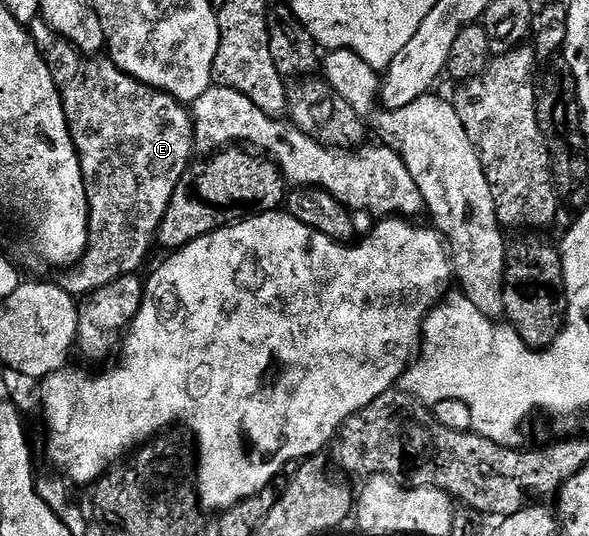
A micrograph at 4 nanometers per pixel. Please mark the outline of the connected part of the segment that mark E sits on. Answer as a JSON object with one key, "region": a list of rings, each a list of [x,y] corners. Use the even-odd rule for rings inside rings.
{"region":[[[43,18],[32,20],[30,34],[41,52],[46,53],[52,76],[60,88],[76,152],[80,154],[89,206],[89,244],[76,269],[80,271],[73,270],[71,274],[73,281],[81,283],[84,291],[89,293],[106,286],[112,278],[134,275],[141,270],[139,267],[155,244],[162,217],[172,204],[174,189],[178,189],[181,175],[191,166],[196,151],[194,123],[191,112],[175,102],[171,95],[150,93],[149,88],[119,71],[111,61],[99,63],[99,58],[85,57],[64,36],[52,30]]]}

